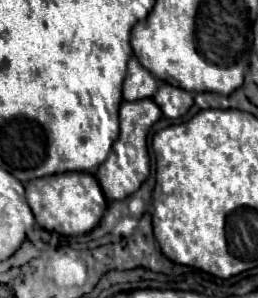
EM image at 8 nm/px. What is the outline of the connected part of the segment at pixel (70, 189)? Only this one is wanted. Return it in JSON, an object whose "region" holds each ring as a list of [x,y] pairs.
{"region":[[[63,172],[63,174],[35,178],[25,184],[25,190],[27,190],[27,202],[33,210],[37,224],[45,230],[59,232],[65,236],[91,232],[99,224],[107,208],[101,186],[89,172]]]}

